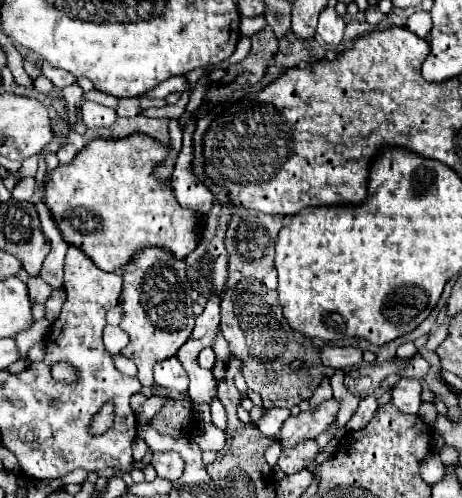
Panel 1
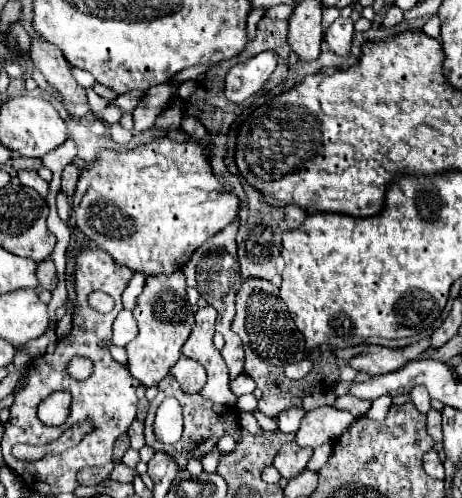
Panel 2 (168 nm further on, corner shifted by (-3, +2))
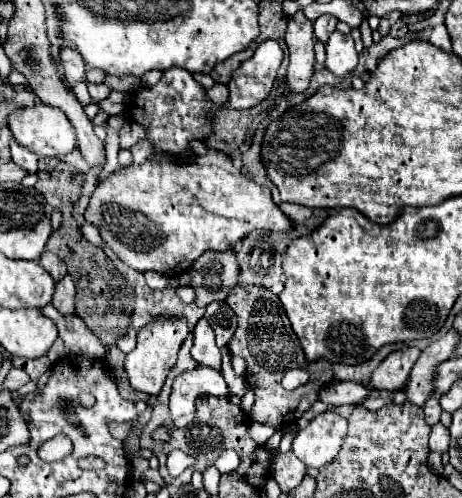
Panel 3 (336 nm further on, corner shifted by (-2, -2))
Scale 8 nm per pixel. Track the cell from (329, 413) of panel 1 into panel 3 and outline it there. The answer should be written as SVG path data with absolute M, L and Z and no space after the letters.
M326 411L316 415L304 429L296 433L292 451L302 463L306 463L306 467L320 469L338 455L344 437L346 419L338 413Z

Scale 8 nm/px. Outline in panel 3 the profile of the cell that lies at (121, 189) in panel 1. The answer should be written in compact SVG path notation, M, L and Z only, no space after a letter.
M208 149L204 155L194 155L194 163L174 163L168 155L162 155L162 159L154 159L152 155L142 165L128 165L120 171L114 171L110 177L98 181L84 217L98 229L104 243L118 255L122 263L140 273L152 269L166 277L180 277L204 251L224 251L254 229L290 229L290 221L274 205L268 187L250 181L242 169L234 167L230 157L212 149Z

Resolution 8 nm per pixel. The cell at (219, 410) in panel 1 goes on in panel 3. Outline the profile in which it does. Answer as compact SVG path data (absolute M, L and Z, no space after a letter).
M224 451L224 453L216 459L214 465L218 467L220 473L232 473L232 471L238 467L238 453L236 453L236 451Z

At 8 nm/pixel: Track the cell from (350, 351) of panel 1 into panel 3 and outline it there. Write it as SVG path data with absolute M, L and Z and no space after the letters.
M404 347L404 349L392 351L372 373L370 385L378 391L400 389L406 383L406 379L410 377L410 369L414 367L418 355L420 355L420 349L416 349L416 347Z

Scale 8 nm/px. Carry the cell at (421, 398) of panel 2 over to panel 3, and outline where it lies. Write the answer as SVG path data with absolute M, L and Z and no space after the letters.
M430 397L426 403L424 403L424 415L426 415L426 423L432 427L432 425L436 425L438 421L440 421L440 413L442 413L442 409L440 409L440 403L438 403L438 399L436 397Z

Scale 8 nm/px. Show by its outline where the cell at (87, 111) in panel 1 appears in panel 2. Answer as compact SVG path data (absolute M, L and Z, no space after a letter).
M119 123L111 127L111 139L113 139L117 145L127 145L127 143L131 141L131 137L133 137L133 135L131 135L131 131L123 129Z

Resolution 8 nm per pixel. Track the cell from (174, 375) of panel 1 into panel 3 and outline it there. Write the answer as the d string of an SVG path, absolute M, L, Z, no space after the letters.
M198 365L174 379L170 395L170 417L174 427L186 427L196 417L196 399L202 395L226 395L228 385L222 373Z

